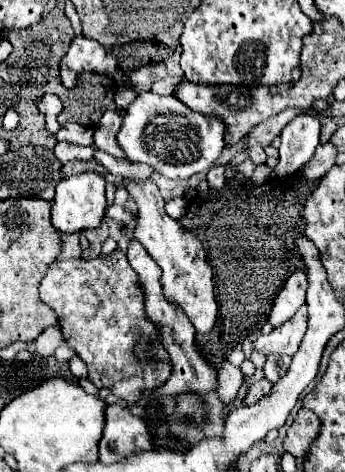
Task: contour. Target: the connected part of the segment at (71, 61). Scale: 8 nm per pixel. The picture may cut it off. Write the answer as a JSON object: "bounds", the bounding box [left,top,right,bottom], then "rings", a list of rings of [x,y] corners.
{"bounds":[60,35,118,87],"rings":[[[76,35],[60,63],[60,75],[64,87],[68,85],[72,87],[76,83],[76,75],[82,71],[104,73],[110,77],[116,71],[116,67],[118,67],[116,59],[112,55],[106,55],[104,47],[98,41]]]}

